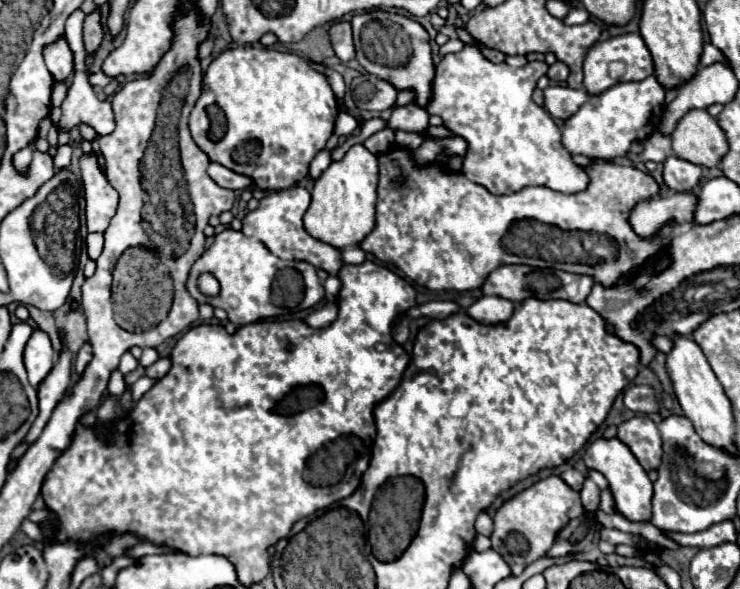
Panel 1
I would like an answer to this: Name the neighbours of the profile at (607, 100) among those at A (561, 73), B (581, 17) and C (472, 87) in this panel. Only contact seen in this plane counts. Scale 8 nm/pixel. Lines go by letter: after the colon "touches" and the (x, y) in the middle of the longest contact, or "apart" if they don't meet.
A: apart
B: apart
C: touches (562, 142)

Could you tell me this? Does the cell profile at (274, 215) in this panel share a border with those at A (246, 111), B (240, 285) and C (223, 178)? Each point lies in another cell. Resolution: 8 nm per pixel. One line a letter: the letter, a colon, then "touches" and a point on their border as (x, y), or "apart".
A: touches (281, 189)
B: touches (274, 253)
C: apart

